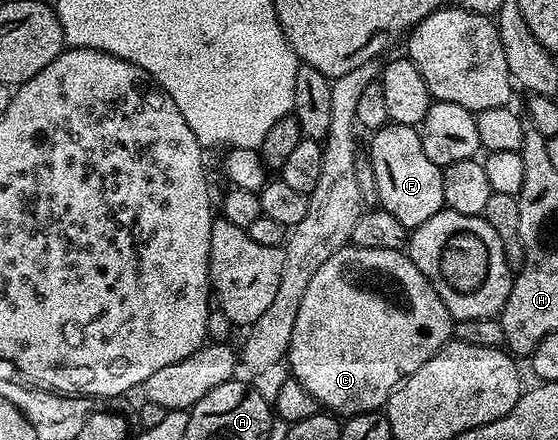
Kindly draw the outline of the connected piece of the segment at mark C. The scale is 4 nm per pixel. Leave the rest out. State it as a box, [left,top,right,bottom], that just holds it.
[285,246,453,418]

